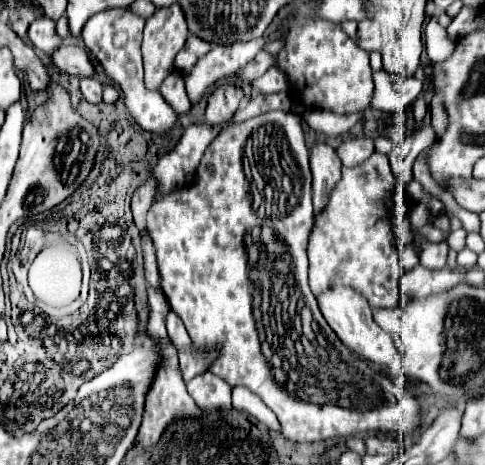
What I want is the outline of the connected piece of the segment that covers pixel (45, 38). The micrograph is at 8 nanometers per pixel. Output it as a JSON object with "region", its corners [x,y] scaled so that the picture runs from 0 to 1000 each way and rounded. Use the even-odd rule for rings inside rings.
{"region":[[[99,37],[74,41],[62,62],[58,62],[58,80],[66,88],[70,101],[78,101],[82,110],[91,110],[95,118],[107,118],[111,105],[128,101],[128,80],[115,71],[115,49]]]}

